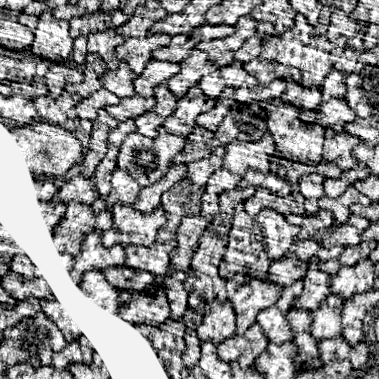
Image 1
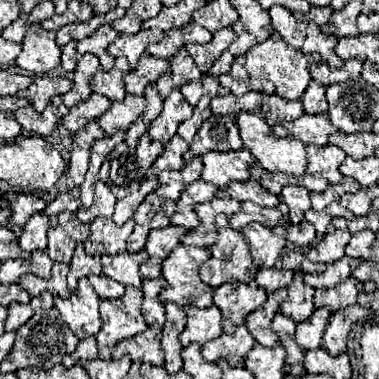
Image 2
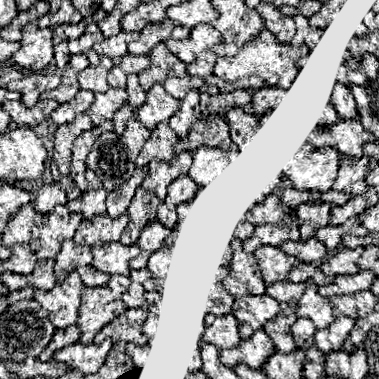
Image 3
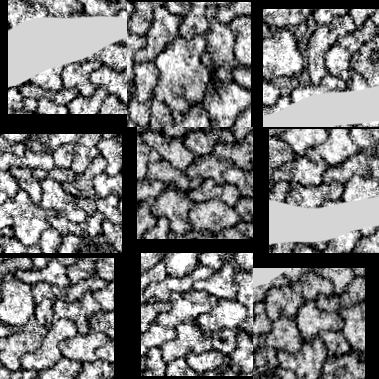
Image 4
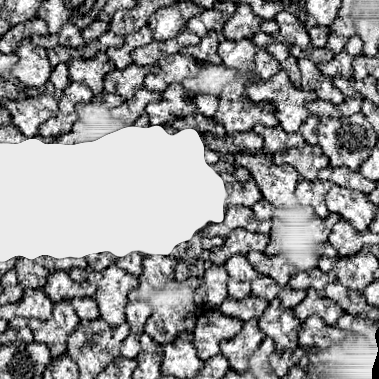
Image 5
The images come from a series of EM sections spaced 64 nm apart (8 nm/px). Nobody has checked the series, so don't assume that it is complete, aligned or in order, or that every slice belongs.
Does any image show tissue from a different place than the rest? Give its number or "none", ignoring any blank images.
none

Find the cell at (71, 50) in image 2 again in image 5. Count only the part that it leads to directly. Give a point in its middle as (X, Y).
(60, 78)

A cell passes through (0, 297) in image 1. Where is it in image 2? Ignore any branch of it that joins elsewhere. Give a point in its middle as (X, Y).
(0, 294)

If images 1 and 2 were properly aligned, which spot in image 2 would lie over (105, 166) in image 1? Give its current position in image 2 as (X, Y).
(88, 179)

